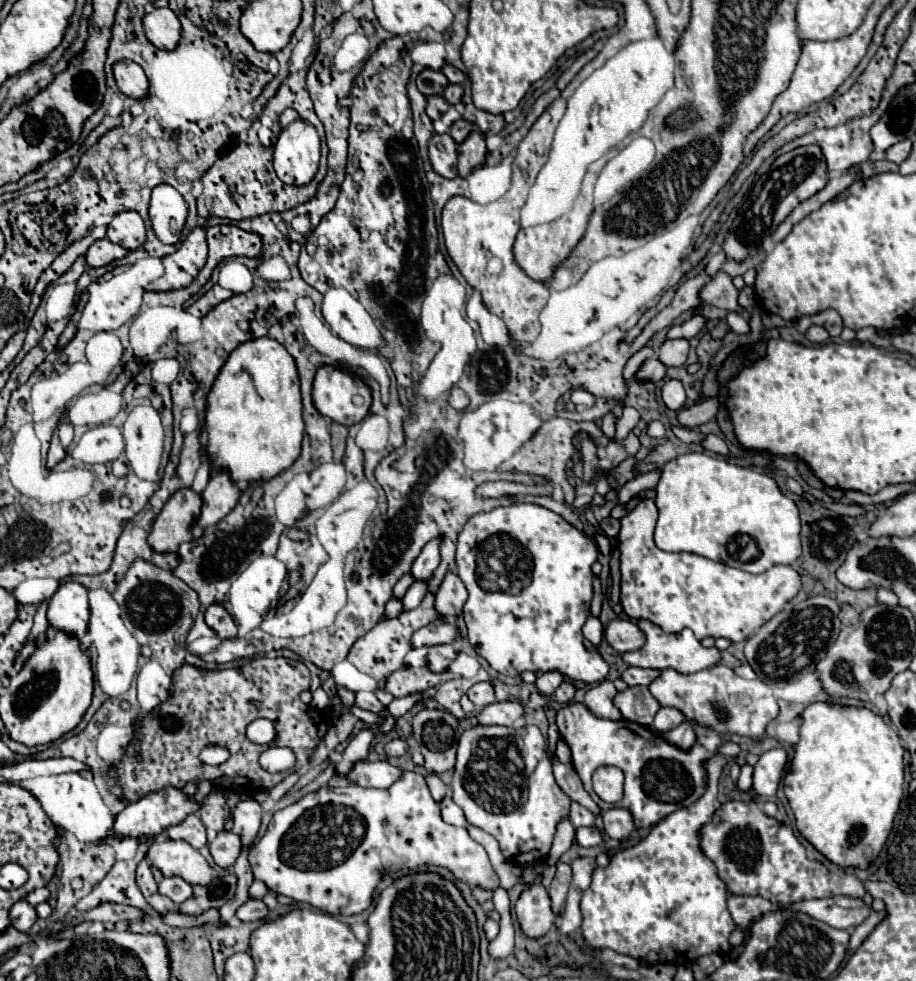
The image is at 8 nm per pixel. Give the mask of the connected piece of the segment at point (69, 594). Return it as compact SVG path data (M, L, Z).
M77 582L61 584L49 602L47 620L51 628L81 640L89 624L87 588Z

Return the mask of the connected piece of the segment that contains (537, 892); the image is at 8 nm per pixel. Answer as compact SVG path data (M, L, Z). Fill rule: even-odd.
M531 884L521 892L515 904L515 912L519 918L519 926L527 938L545 936L555 924L549 894L541 884Z

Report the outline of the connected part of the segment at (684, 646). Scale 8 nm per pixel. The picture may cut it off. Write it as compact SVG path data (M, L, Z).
M639 620L639 628L645 632L647 642L643 648L633 650L633 652L625 652L621 658L625 664L629 666L639 666L639 668L657 668L657 670L665 670L665 668L673 668L681 674L693 674L705 668L715 666L721 660L721 652L717 648L705 648L701 646L701 642L693 636L691 630L683 630L683 632L675 632L675 634L667 634L663 632L659 626L651 624L649 620Z

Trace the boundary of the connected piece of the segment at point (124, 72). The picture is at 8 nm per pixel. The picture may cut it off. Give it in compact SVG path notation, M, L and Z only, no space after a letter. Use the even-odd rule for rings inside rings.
M117 62L113 66L113 72L115 72L117 86L125 96L135 98L135 100L147 98L149 82L147 82L147 76L145 76L145 72L139 64L135 64L135 62L131 62L131 64Z

